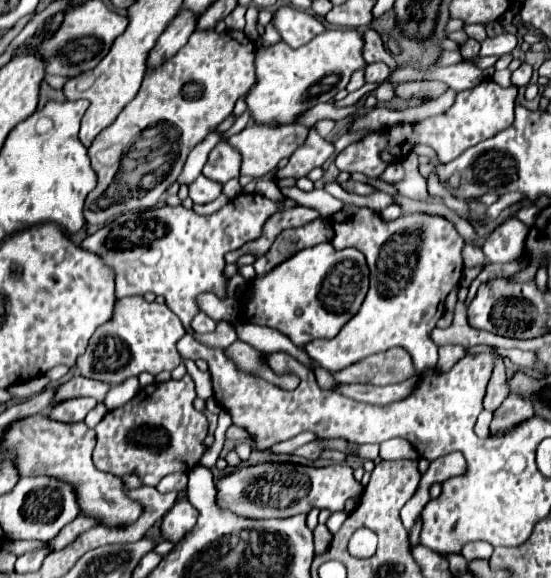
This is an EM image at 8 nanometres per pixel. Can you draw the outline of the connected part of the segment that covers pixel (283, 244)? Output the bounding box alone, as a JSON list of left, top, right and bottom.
[255,218,333,274]

